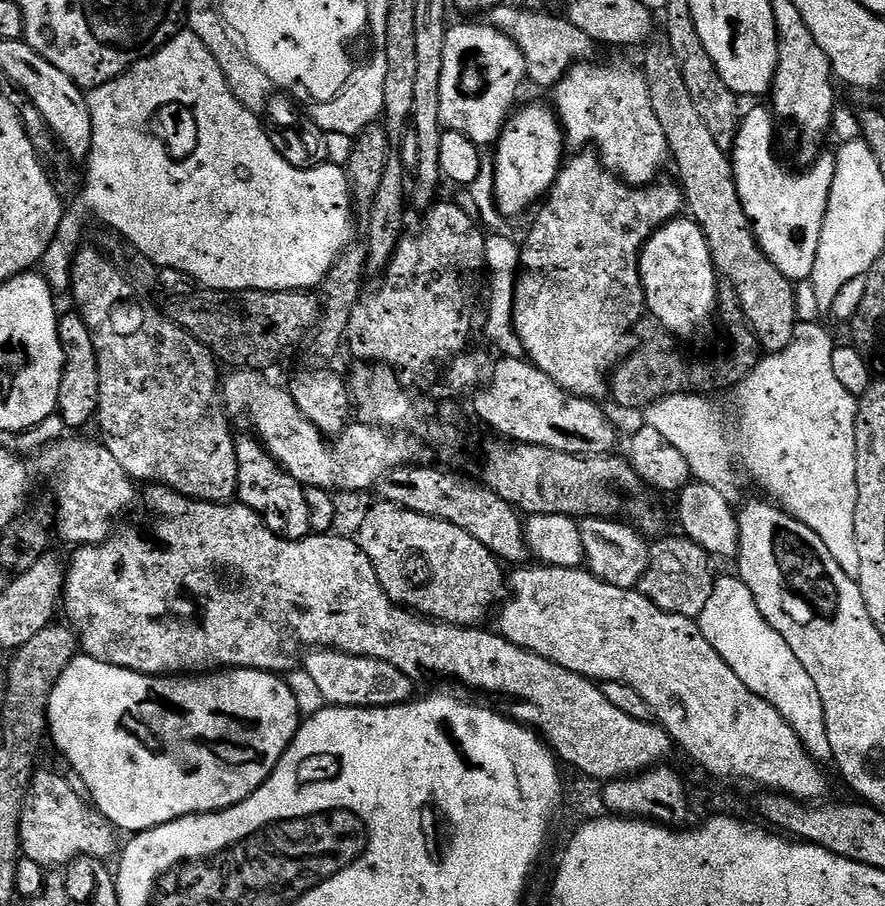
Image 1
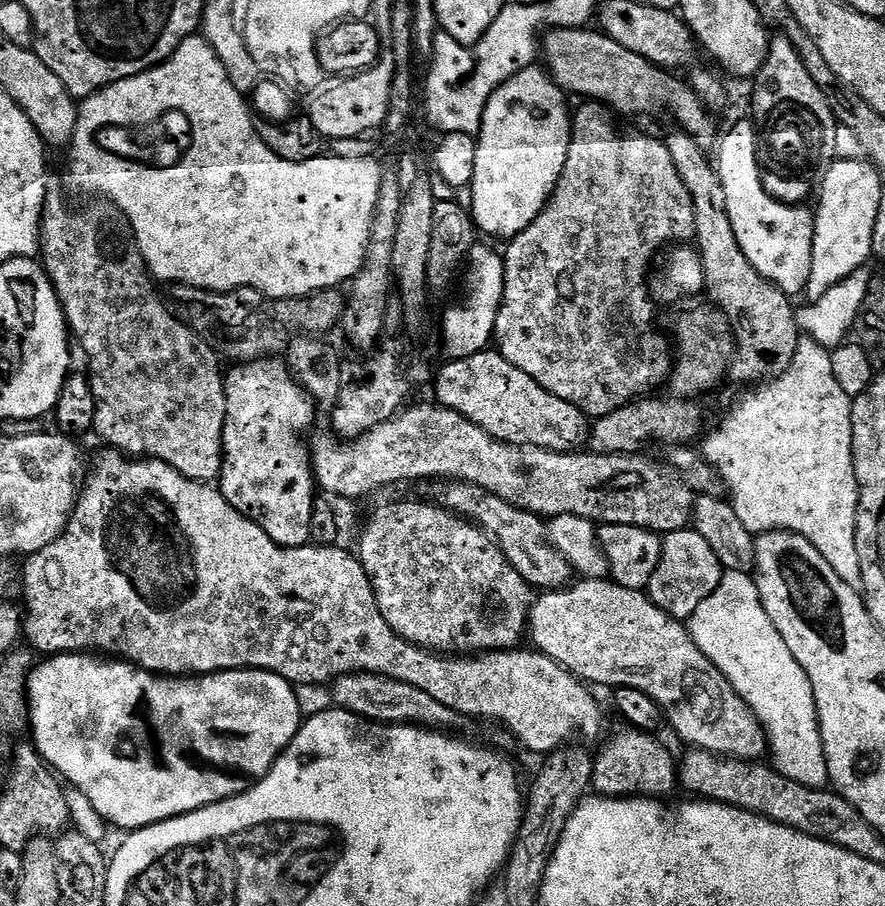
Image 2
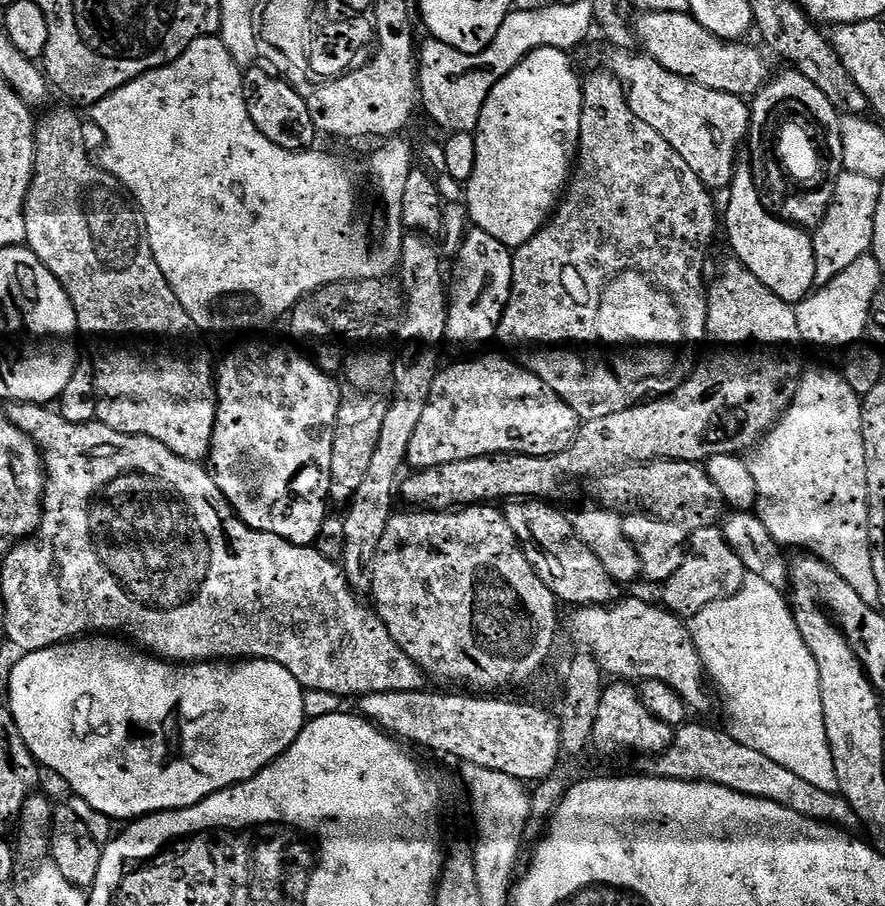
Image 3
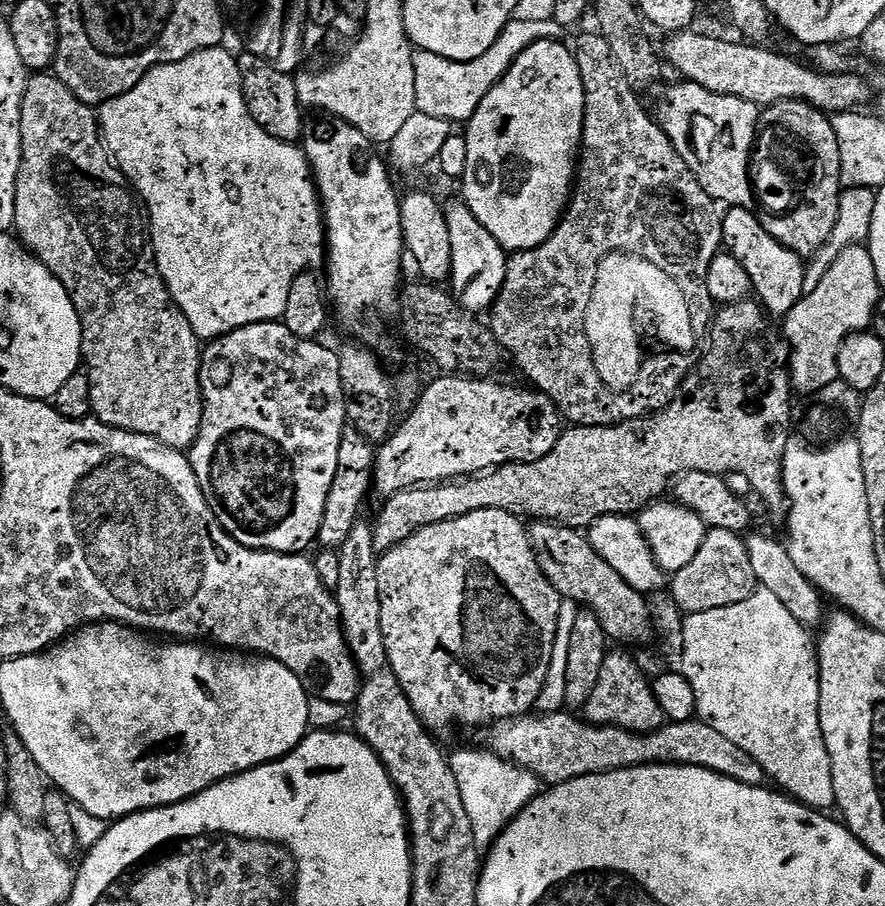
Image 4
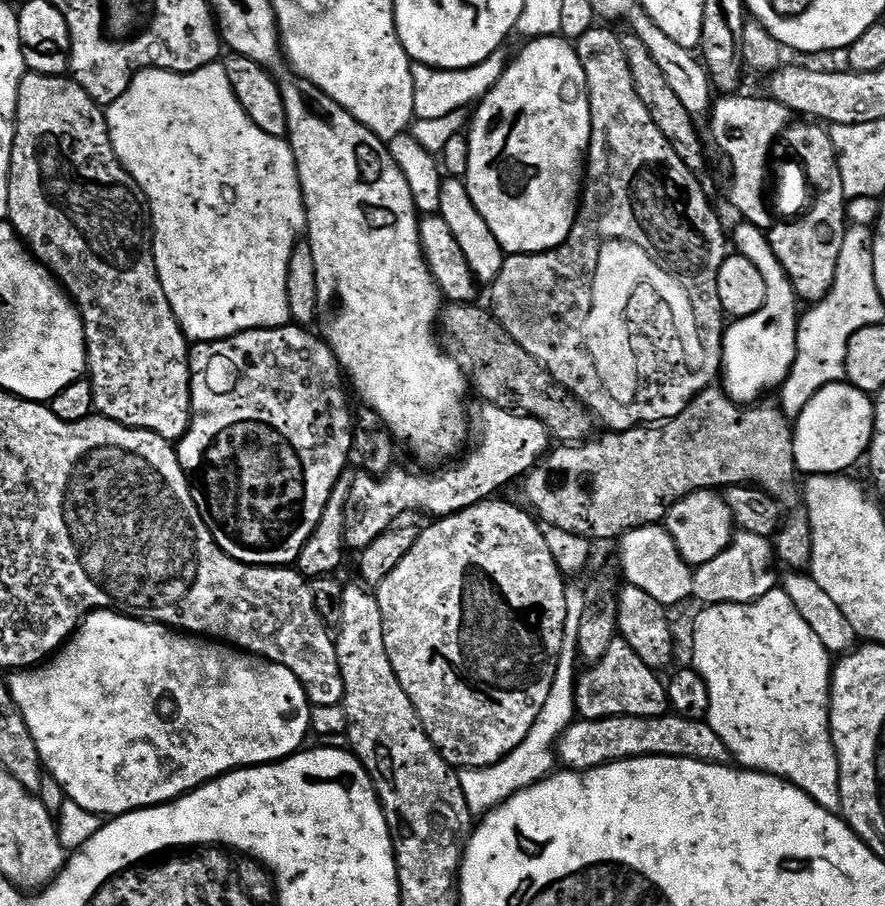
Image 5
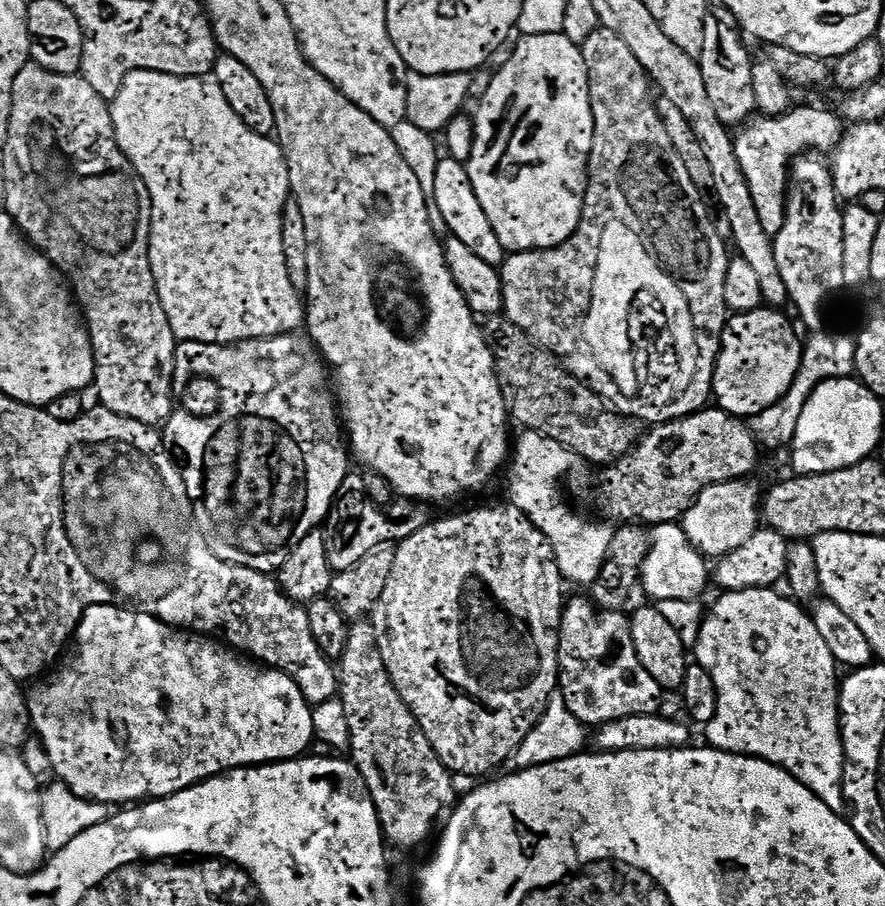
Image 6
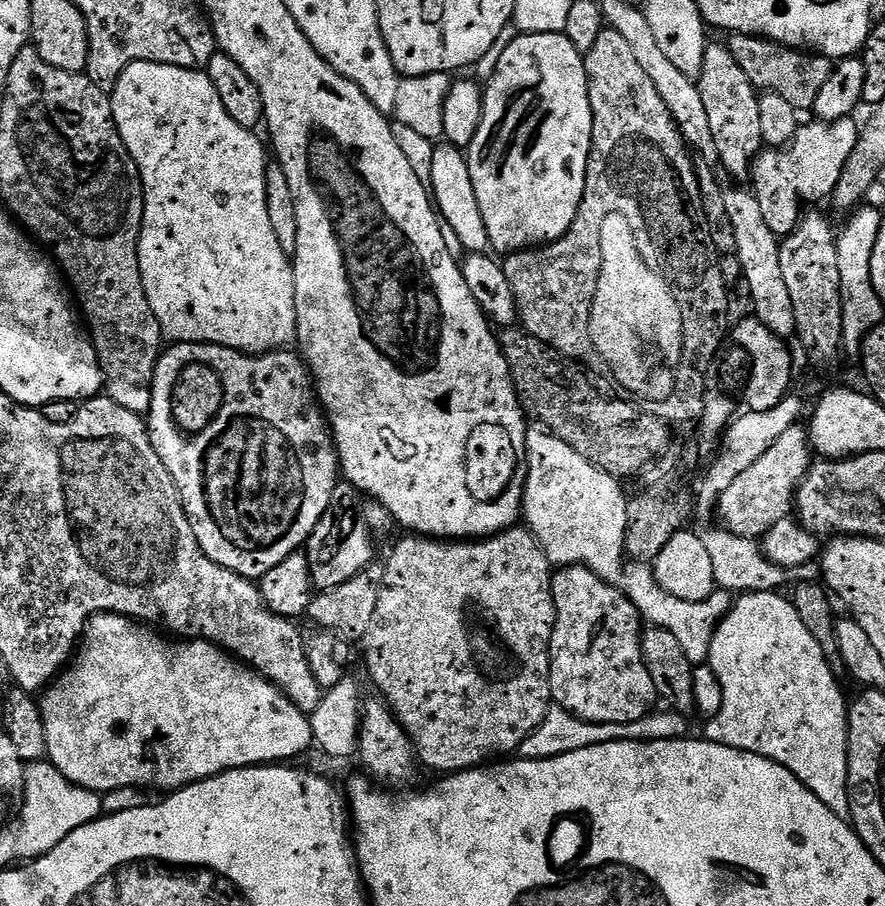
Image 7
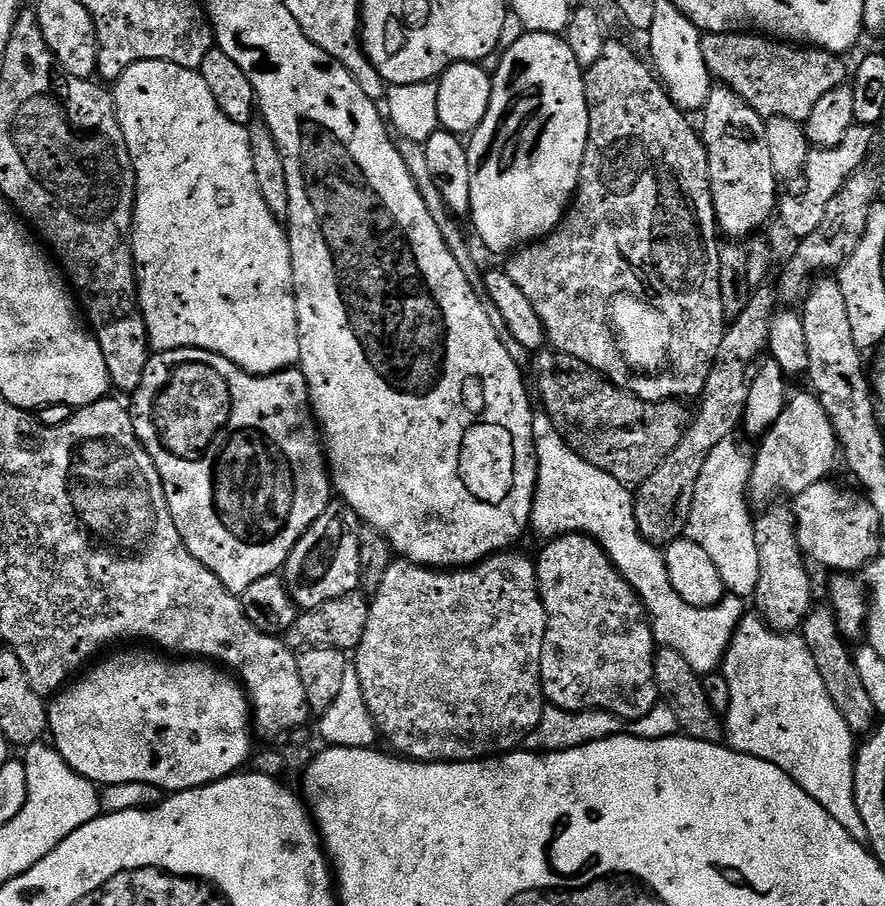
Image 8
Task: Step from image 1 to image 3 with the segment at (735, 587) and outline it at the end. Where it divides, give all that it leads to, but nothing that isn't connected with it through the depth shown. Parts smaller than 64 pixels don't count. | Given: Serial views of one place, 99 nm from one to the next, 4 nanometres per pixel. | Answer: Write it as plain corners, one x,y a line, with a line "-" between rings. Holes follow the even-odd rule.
751,574
745,575
742,586
733,596
710,602
710,606
691,617
692,645
700,656
700,665
711,687
713,684
720,691
724,708
732,719
726,725
728,735
742,746
766,754
770,762
786,766
786,770
798,774
802,782
810,782
810,786
816,786
818,790
836,792
836,771
824,729
818,668
800,636
789,603
782,595
781,589
770,586
770,582

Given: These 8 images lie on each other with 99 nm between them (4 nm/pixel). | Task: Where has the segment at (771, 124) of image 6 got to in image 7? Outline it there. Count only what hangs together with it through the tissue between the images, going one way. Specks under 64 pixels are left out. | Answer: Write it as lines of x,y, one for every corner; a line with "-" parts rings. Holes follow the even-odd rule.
849,118
847,120
834,120
831,122
811,122
812,124
801,123
796,132
796,136
791,140
790,146
785,147
783,150
768,150
759,157
757,163
752,165
752,171
750,173
751,179
756,179
754,185
752,185
752,191
758,198
758,206
762,206
762,215
766,217
766,222
774,230
779,229
779,224
785,224
785,229
791,230
796,227
801,215
802,207
800,208
800,200
824,200
827,201
831,197
832,191
838,186
838,178
842,178
842,170
846,166
846,162
850,158
850,154
854,150
854,146
860,141
860,129
859,123
855,124
855,119

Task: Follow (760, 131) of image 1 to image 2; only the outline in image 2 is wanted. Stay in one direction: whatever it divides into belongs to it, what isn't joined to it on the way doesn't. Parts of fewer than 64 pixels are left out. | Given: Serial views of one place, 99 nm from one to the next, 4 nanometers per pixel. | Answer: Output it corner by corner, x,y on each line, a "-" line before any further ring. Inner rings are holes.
751,119
740,120
728,133
721,135
718,140
720,149
714,152
714,167
722,182
722,190
726,190
726,210
730,214
730,226
734,226
734,238
738,238
738,246
742,254
746,254
750,266
762,274
778,290
782,290
789,298
803,293
810,282
812,269
812,251
814,250
814,226
816,217
813,209
799,208
796,204
783,204
766,187
762,175
762,160
758,155
758,133

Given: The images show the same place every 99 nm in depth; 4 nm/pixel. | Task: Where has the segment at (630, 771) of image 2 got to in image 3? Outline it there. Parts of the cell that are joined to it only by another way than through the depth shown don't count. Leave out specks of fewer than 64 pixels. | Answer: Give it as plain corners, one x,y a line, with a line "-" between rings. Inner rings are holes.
612,682
600,693
592,738
600,752
637,752
637,757
656,756
672,741
673,725
663,724
646,710
637,689
628,682

